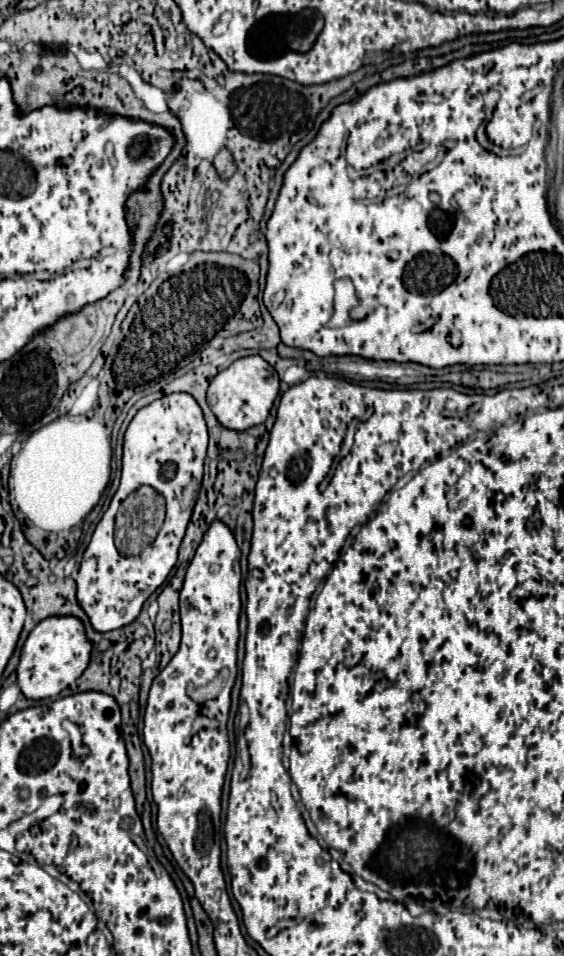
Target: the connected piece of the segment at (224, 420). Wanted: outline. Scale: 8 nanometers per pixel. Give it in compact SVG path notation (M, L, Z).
M246 356L232 362L222 370L208 388L208 406L218 418L218 422L234 432L244 432L252 426L266 422L272 404L278 396L278 374L276 370L260 356Z

